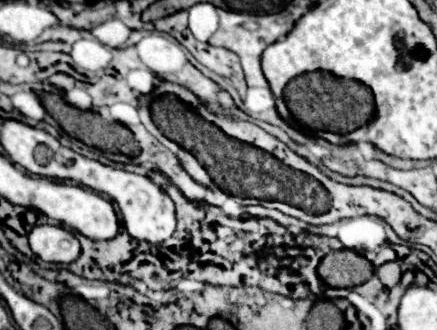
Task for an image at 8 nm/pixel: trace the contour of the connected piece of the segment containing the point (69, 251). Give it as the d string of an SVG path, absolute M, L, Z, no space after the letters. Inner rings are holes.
M36 225L28 233L32 251L48 263L72 263L80 257L80 241L64 227Z

